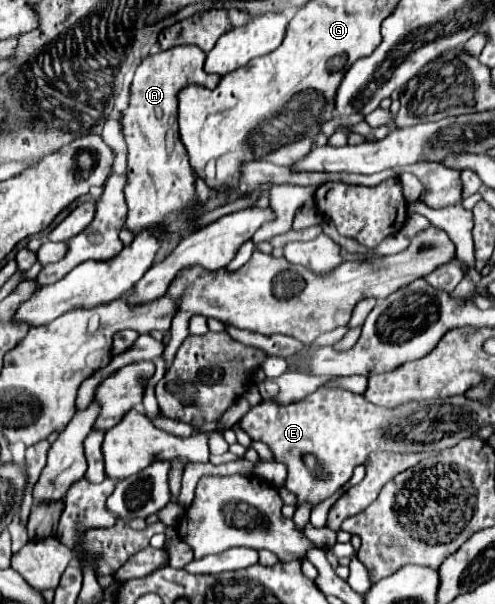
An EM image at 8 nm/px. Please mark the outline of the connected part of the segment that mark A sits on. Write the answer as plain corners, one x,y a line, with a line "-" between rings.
180,45
148,55
134,73
130,105
122,111
124,141
128,145
128,185
124,187
128,203
126,227
134,233
160,223
166,223
172,233
184,233
196,219
188,215
186,219
182,217
182,211
196,201
196,191
188,153
178,137
178,93
190,83
208,89
220,83
218,75
204,71
204,59
206,53
196,45

